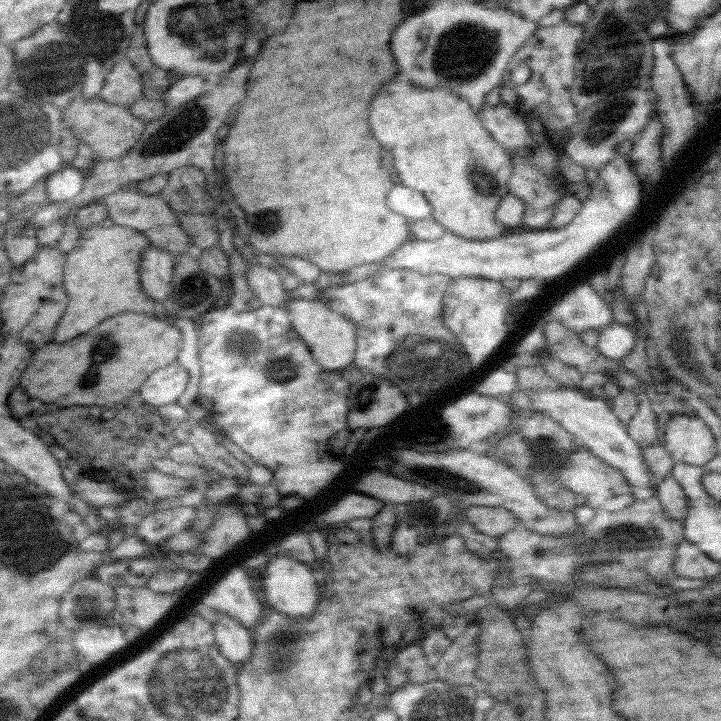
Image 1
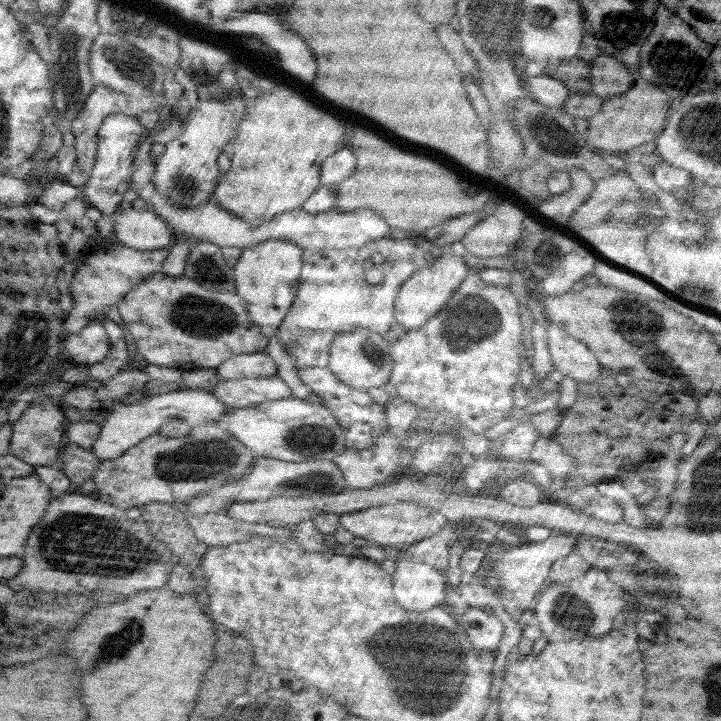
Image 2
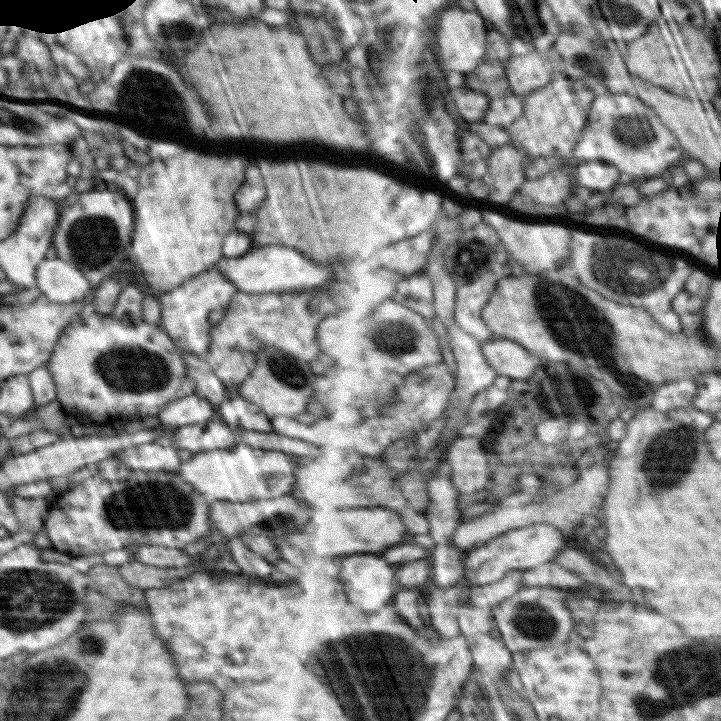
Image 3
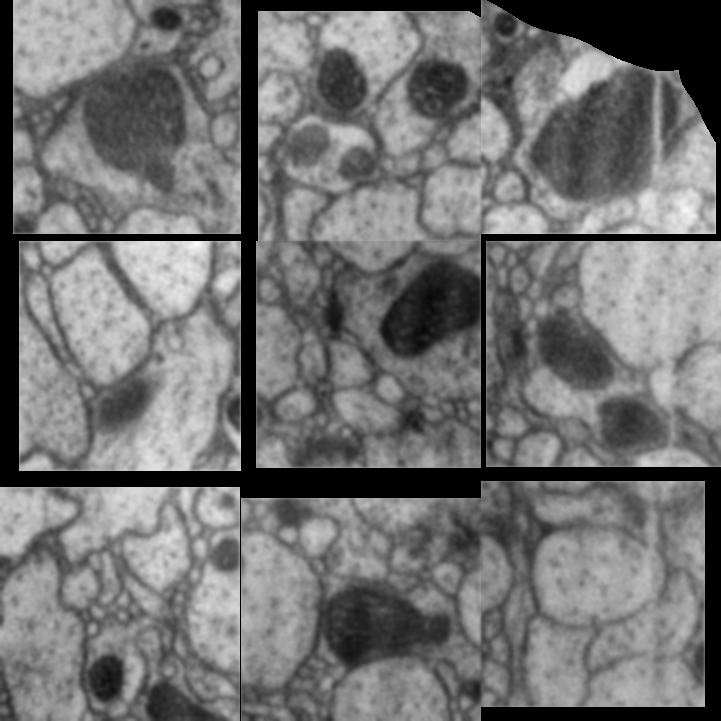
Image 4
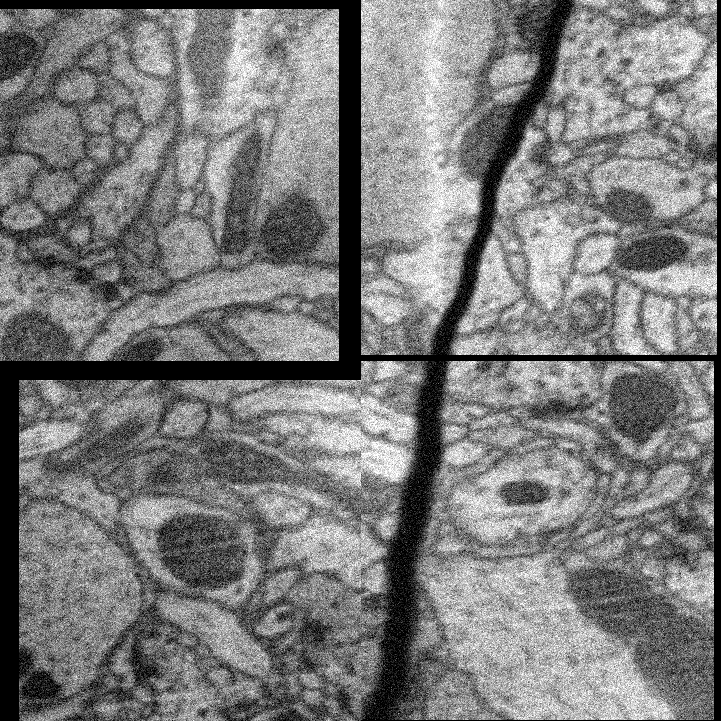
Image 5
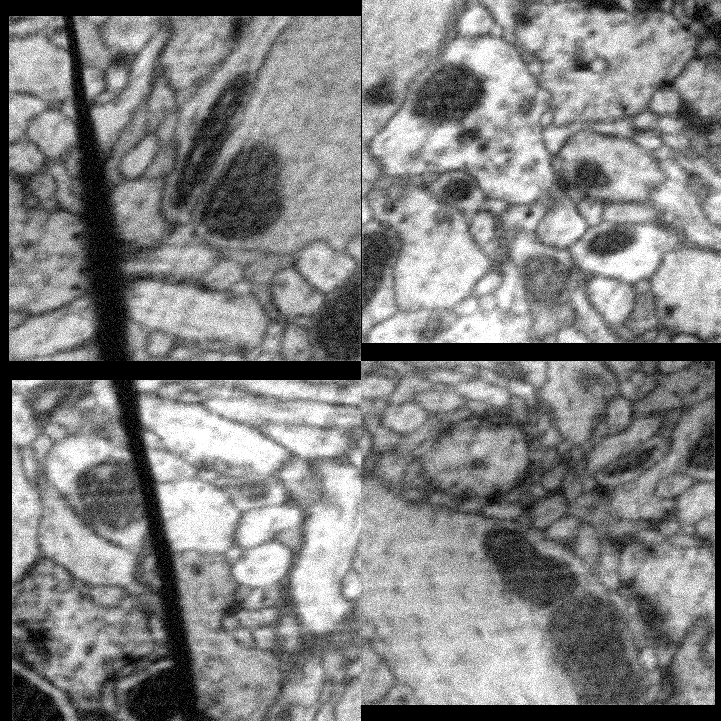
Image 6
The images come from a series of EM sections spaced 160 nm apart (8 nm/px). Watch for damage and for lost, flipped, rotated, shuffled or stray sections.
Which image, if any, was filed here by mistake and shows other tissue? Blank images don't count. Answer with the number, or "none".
4

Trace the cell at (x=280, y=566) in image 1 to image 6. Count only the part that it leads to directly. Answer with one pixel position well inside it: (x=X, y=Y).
(x=266, y=563)

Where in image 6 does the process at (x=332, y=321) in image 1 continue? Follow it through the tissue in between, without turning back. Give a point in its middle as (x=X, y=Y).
(x=227, y=324)

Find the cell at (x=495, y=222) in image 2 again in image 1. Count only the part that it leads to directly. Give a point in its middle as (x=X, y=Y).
(x=266, y=284)

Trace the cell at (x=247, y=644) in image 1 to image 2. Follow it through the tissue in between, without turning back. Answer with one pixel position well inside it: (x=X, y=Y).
(x=485, y=631)

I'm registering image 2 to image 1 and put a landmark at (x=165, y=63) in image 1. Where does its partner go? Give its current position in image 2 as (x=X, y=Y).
(x=557, y=63)

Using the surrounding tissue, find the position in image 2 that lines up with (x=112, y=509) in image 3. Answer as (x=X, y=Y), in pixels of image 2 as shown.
(x=176, y=458)

